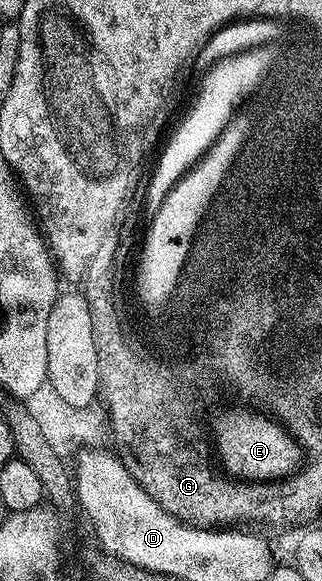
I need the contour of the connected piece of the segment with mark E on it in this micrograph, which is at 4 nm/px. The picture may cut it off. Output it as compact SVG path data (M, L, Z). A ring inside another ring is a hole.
M232 411L213 421L216 447L220 450L220 459L229 471L225 471L229 476L240 481L271 481L285 480L300 471L302 447L296 436L283 422L269 418L264 415L256 416L252 411Z

